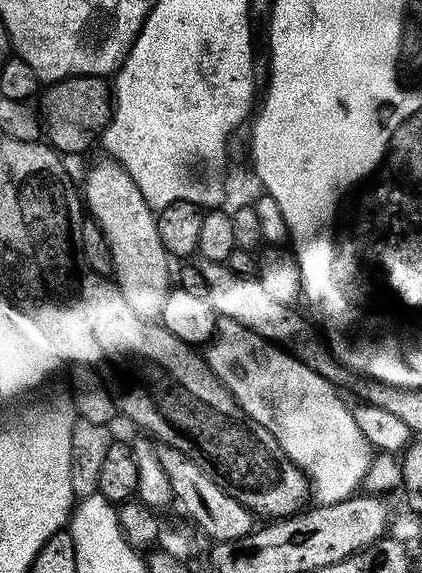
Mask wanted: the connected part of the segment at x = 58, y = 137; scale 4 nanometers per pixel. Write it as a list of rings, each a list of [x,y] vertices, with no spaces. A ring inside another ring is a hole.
[[[83,76],[63,79],[50,84],[42,94],[43,119],[49,131],[48,140],[60,154],[81,153],[87,150],[106,131],[114,116],[113,93],[102,76]]]

